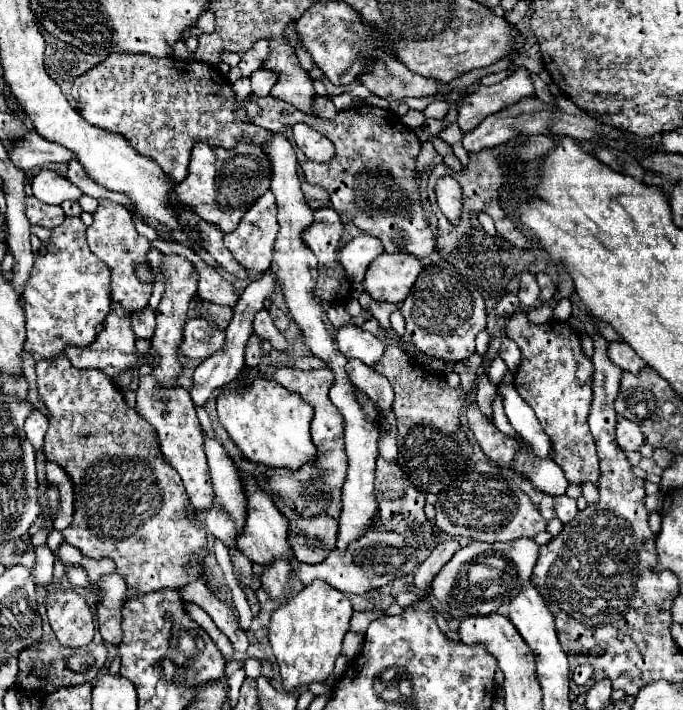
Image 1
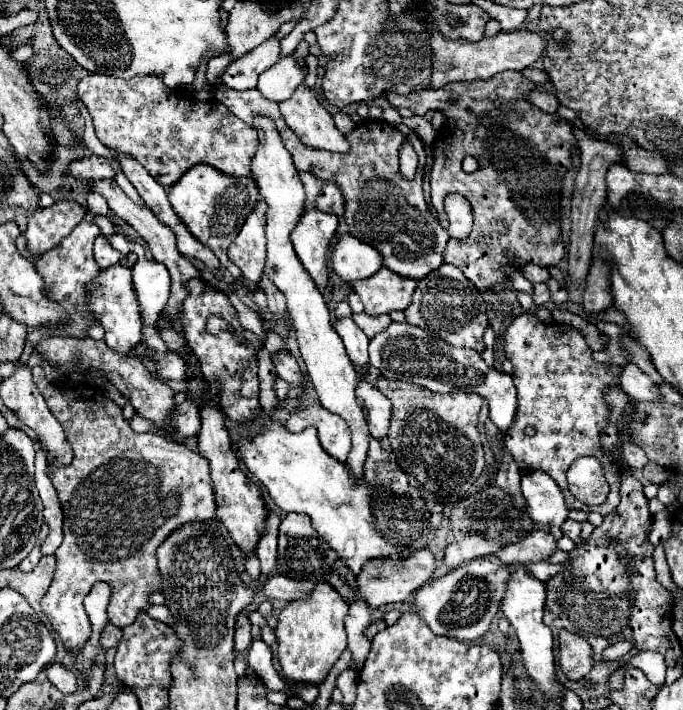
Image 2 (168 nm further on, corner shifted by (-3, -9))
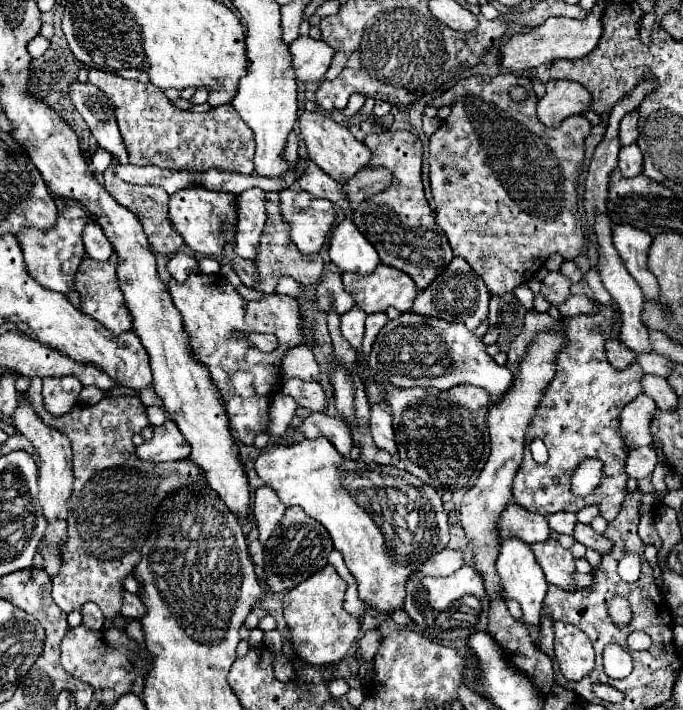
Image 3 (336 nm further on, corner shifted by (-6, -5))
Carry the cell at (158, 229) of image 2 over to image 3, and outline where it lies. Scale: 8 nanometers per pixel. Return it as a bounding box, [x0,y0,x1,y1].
[104,167,184,255]

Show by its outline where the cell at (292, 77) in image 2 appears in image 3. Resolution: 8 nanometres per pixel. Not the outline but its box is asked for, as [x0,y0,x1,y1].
[290,37,336,83]

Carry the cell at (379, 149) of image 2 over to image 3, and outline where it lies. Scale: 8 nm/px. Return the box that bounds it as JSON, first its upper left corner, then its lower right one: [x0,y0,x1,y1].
[352,129,452,291]

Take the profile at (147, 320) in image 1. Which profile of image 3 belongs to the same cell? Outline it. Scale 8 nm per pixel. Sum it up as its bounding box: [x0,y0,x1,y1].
[166,253,198,283]

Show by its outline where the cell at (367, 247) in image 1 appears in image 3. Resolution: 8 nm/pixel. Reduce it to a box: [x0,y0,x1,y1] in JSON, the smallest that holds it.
[330,219,380,275]

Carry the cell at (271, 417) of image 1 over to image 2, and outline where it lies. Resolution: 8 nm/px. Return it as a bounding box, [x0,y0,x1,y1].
[239,421,435,575]

